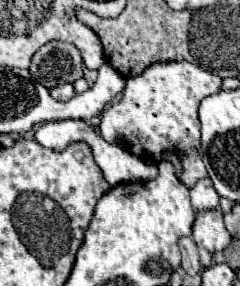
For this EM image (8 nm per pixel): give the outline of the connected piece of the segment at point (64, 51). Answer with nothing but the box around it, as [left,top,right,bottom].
[29,41,83,89]

